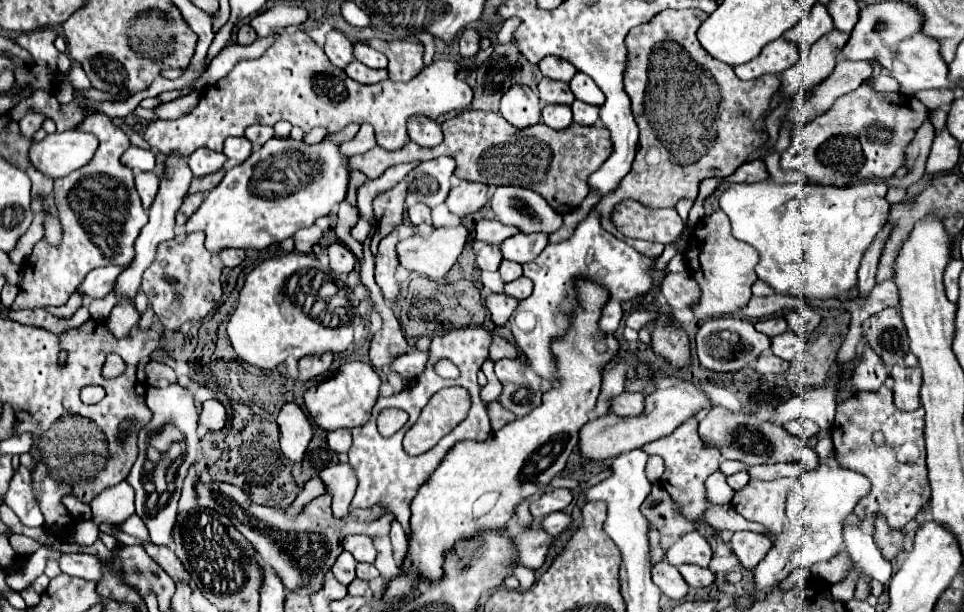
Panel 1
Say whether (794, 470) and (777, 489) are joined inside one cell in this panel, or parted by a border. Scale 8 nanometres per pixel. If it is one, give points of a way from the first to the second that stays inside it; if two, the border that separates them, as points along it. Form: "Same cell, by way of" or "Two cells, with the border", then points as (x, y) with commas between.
Two cells, with the border (751, 479), (761, 481), (772, 481), (783, 477), (792, 477), (796, 480)

